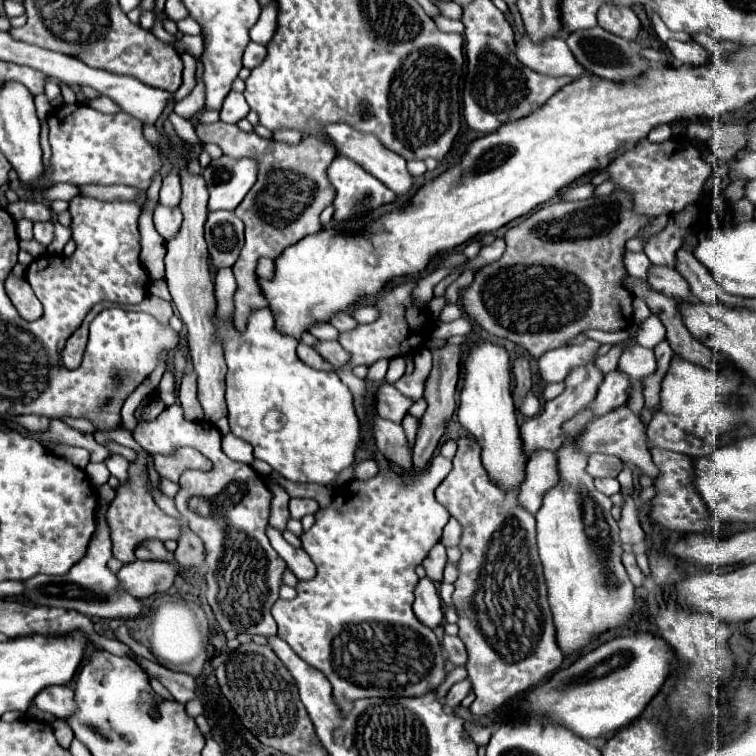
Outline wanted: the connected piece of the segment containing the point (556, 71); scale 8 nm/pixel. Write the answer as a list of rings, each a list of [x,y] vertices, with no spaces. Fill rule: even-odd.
[[[522,38],[514,54],[522,64],[546,76],[578,78],[586,72],[570,54],[570,48],[562,38],[550,38],[546,46],[534,46],[534,42],[530,44],[530,38]]]

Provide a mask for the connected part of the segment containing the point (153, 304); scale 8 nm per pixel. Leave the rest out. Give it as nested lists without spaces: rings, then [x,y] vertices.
[[[148,294],[140,304],[136,304],[136,306],[126,306],[126,308],[128,308],[128,310],[148,310],[148,314],[152,314],[152,316],[154,316],[158,322],[162,322],[162,324],[168,324],[168,320],[170,320],[172,314],[174,314],[170,302],[166,302],[166,300],[158,298],[158,296],[152,296],[152,294]]]

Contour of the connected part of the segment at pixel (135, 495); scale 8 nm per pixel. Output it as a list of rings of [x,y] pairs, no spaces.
[[[138,454],[138,462],[130,466],[130,480],[122,488],[116,490],[114,502],[106,508],[104,518],[110,528],[110,538],[112,538],[112,554],[120,562],[132,562],[134,560],[134,546],[146,538],[160,538],[164,540],[178,540],[182,532],[182,522],[178,518],[166,516],[156,502],[152,500],[146,482],[148,482],[148,464],[144,454]]]

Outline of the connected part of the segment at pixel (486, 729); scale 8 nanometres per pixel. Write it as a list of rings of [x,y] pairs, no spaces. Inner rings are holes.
[[[470,722],[464,724],[464,729],[468,731],[471,739],[478,747],[486,746],[491,738],[492,729],[487,725],[475,725]]]

